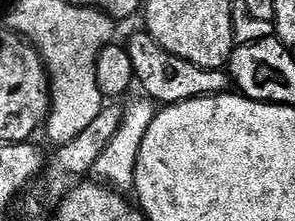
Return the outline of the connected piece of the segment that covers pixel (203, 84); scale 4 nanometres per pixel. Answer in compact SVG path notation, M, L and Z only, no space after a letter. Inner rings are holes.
M140 30L134 34L130 40L127 40L127 47L131 54L131 64L135 66L135 80L138 85L149 91L149 96L153 100L158 100L158 105L168 106L170 104L182 104L185 100L197 100L201 96L220 96L228 93L231 88L231 77L228 71L220 68L200 68L195 66L195 62L187 62L187 58L179 58L175 54L171 54L171 50L167 50L148 31Z

